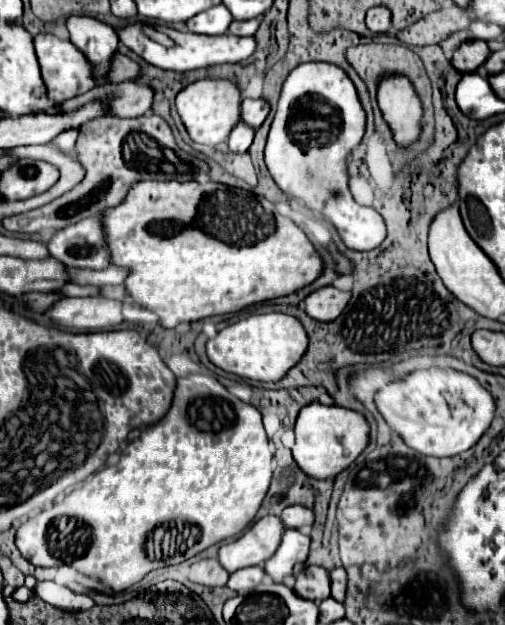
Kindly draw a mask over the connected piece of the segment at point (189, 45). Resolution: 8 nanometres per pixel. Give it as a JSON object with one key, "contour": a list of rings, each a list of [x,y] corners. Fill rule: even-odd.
{"contour":[[[140,23],[126,25],[126,27],[118,29],[116,33],[118,33],[120,41],[128,49],[132,49],[136,55],[140,55],[142,59],[146,59],[148,63],[152,63],[160,69],[170,69],[170,71],[192,71],[192,69],[210,67],[210,65],[218,65],[218,63],[238,63],[238,61],[248,59],[256,49],[254,37],[236,37],[236,35],[230,35],[230,33],[212,37],[212,35],[196,35],[196,33],[190,33],[190,31],[182,33],[182,31],[176,31],[176,29],[164,27],[164,33],[168,33],[176,41],[176,47],[172,47],[172,49],[164,49],[162,45],[144,37],[140,33]]]}

